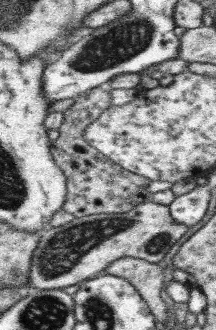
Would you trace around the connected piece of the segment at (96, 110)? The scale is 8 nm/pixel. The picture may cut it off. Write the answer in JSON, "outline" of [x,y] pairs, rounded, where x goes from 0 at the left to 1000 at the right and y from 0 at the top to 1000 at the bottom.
{"outline":[[[454,261],[370,285],[343,318],[296,339],[296,376],[269,391],[278,415],[245,430],[231,458],[250,491],[310,539],[310,594],[287,630],[352,661],[440,648],[583,645],[611,639],[630,621],[699,603],[685,561],[704,548],[569,512],[384,421],[389,391],[514,321],[509,270],[491,261]]]}

